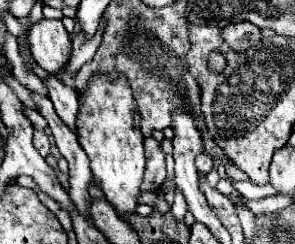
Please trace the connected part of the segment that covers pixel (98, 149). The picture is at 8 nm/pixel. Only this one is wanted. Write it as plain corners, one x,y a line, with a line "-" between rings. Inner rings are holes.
95,75
95,77
91,77
89,83
91,85
87,87
87,93
81,97
81,107
79,107
79,115
77,115
79,143
91,161
91,173
99,181
105,199
113,205
113,209
119,215
133,215
135,209
139,207
141,181
143,181
143,171
145,171
143,135
139,131
139,113
135,109
135,99
131,97
131,89
127,89
127,83
123,79
115,81
111,77

